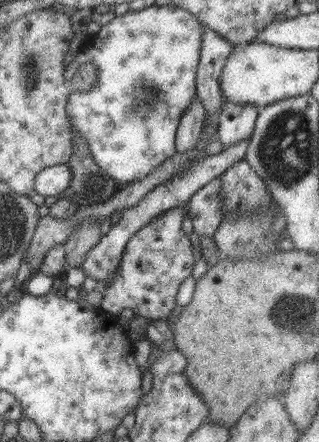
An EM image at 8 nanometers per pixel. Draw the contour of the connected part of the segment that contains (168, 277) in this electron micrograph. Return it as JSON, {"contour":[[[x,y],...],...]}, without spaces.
{"contour":[[[183,206],[173,207],[143,225],[126,243],[117,275],[101,298],[100,308],[111,314],[131,309],[147,321],[164,320],[175,306],[178,288],[195,264],[189,238],[182,232]]]}

